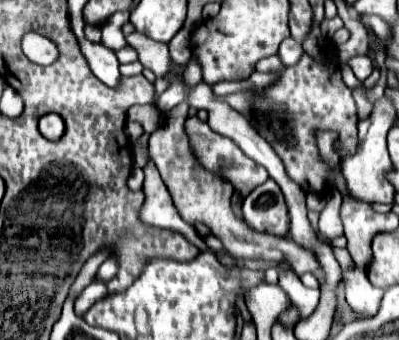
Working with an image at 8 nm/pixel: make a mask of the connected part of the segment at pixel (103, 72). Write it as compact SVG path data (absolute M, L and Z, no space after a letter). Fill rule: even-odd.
M81 41L81 51L83 51L91 71L101 79L101 83L105 83L107 87L119 85L119 81L121 81L119 61L115 59L115 53L111 49L103 47L101 43Z

